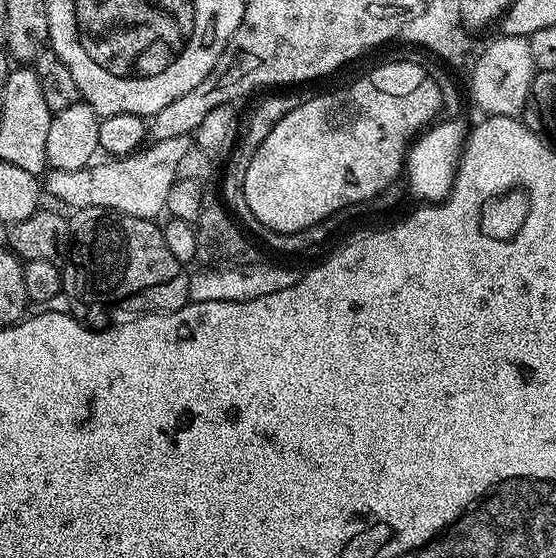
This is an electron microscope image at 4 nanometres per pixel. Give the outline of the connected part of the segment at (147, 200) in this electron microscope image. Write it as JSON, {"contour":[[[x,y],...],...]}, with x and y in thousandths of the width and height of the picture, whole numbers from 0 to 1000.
{"contour":[[[336,244],[320,247],[299,247],[268,256],[250,271],[239,272],[234,280],[214,283],[187,283],[178,290],[167,290],[156,301],[140,305],[94,305],[85,310],[86,330],[83,323],[83,344],[94,351],[103,351],[115,366],[124,366],[124,375],[142,376],[146,373],[196,373],[201,380],[218,380],[241,391],[257,394],[281,394],[286,380],[293,382],[299,375],[299,348],[306,348],[306,333],[313,333],[317,324],[317,306],[320,305],[320,289],[324,289],[335,269],[342,262],[342,251]]]}

